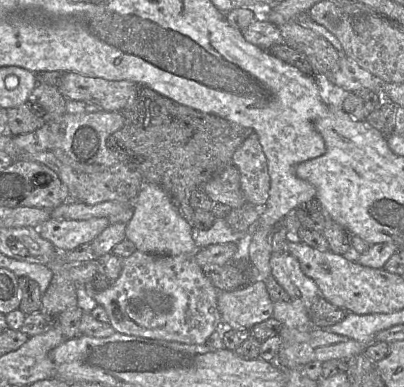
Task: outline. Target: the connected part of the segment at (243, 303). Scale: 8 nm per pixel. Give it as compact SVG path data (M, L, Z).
M254 279L247 285L232 291L219 291L218 308L222 317L222 327L250 330L256 323L273 315L273 301L261 279Z

